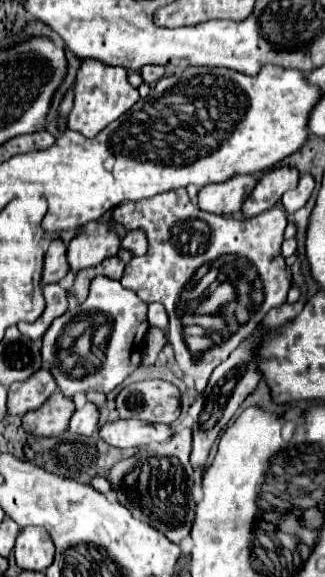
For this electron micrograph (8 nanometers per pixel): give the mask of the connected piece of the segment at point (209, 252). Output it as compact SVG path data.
M176 189L168 193L160 193L156 197L144 199L144 201L122 201L112 209L112 223L122 225L126 231L142 229L148 239L148 251L142 257L132 257L132 261L126 265L126 271L122 275L122 285L126 289L132 289L144 303L158 301L168 311L168 339L172 343L176 363L182 369L186 377L194 379L196 391L204 391L206 383L210 379L210 373L224 361L232 349L244 339L252 329L240 329L230 337L232 343L228 345L214 345L200 355L192 355L190 349L184 343L182 337L182 323L176 313L178 299L184 291L184 285L190 281L190 277L204 265L224 255L240 255L248 257L252 263L256 263L256 271L264 285L264 301L260 305L260 315L256 317L256 325L264 313L268 313L272 307L280 307L286 301L286 293L290 289L290 269L286 267L284 259L280 257L280 245L284 241L284 229L286 229L286 213L280 207L272 207L256 217L250 219L232 219L232 217L216 217L208 213L198 213L196 205L188 199L186 189Z

